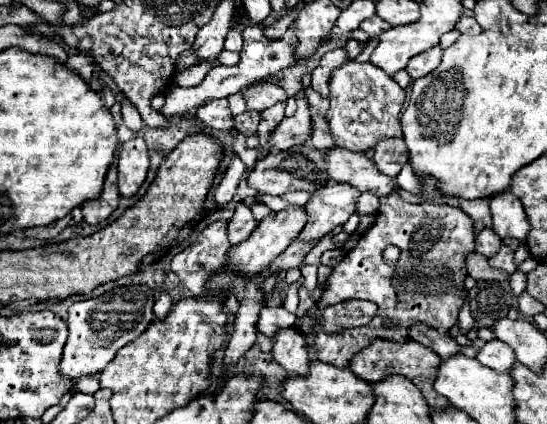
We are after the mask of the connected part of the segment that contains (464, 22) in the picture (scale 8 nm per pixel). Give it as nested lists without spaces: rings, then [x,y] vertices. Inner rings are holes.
[[[463,16],[459,22],[457,22],[457,30],[461,34],[481,34],[481,26],[477,24],[475,18],[471,16]]]

